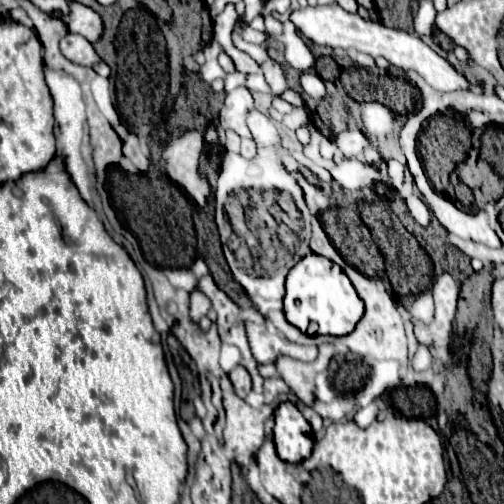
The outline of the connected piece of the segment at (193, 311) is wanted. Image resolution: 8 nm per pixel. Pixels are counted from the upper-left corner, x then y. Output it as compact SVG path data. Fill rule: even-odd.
M194 289L194 291L190 293L190 317L192 317L192 321L198 323L200 317L204 317L210 307L212 307L210 299L208 299L200 289Z

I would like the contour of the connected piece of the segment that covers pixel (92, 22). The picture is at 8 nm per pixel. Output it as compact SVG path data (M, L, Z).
M70 1L70 19L64 19L70 27L70 33L78 33L84 35L90 43L98 41L98 37L102 37L102 29L104 29L104 21L102 17L76 1Z

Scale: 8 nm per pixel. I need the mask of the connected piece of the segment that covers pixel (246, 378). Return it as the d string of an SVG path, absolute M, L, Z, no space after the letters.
M236 367L236 369L232 369L228 373L228 377L230 377L230 381L232 381L232 385L234 385L236 393L238 393L238 397L246 399L246 395L252 389L252 381L250 381L250 375L246 373L246 369L244 367Z

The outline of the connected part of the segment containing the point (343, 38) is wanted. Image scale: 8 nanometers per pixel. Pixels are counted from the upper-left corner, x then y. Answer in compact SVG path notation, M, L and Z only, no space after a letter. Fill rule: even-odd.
M338 3L326 5L326 7L304 7L296 9L288 17L298 33L308 37L312 43L322 45L322 47L340 47L340 49L354 49L368 53L372 57L384 57L392 65L400 67L404 71L416 71L420 73L428 85L432 85L438 91L472 91L472 93L482 93L484 85L482 83L470 83L462 73L458 73L444 57L440 57L436 51L432 51L418 35L410 35L406 31L390 29L384 27L380 21L364 21L360 15L352 15L346 9L342 9Z

